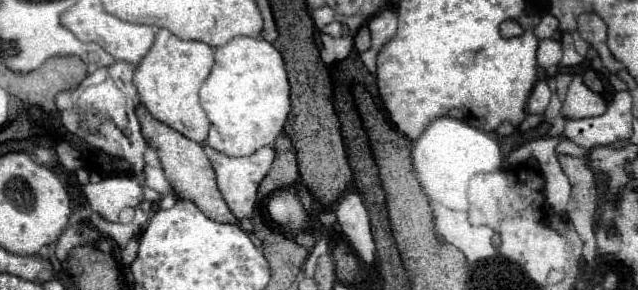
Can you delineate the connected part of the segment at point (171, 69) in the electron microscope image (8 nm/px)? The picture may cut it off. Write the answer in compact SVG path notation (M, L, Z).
M160 28L156 32L156 42L134 72L134 86L138 90L140 102L156 120L202 144L208 136L208 120L198 102L198 88L208 78L212 64L214 50L208 44L184 42L176 38L170 30Z

